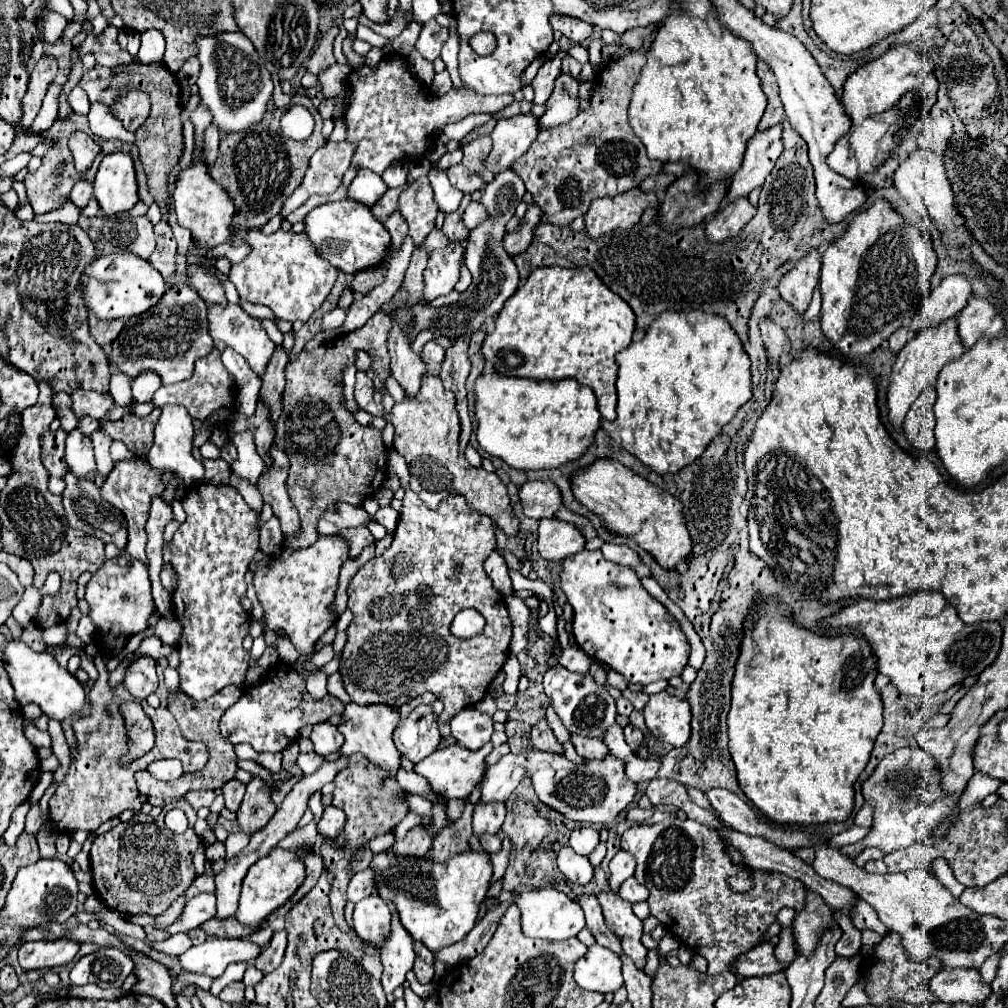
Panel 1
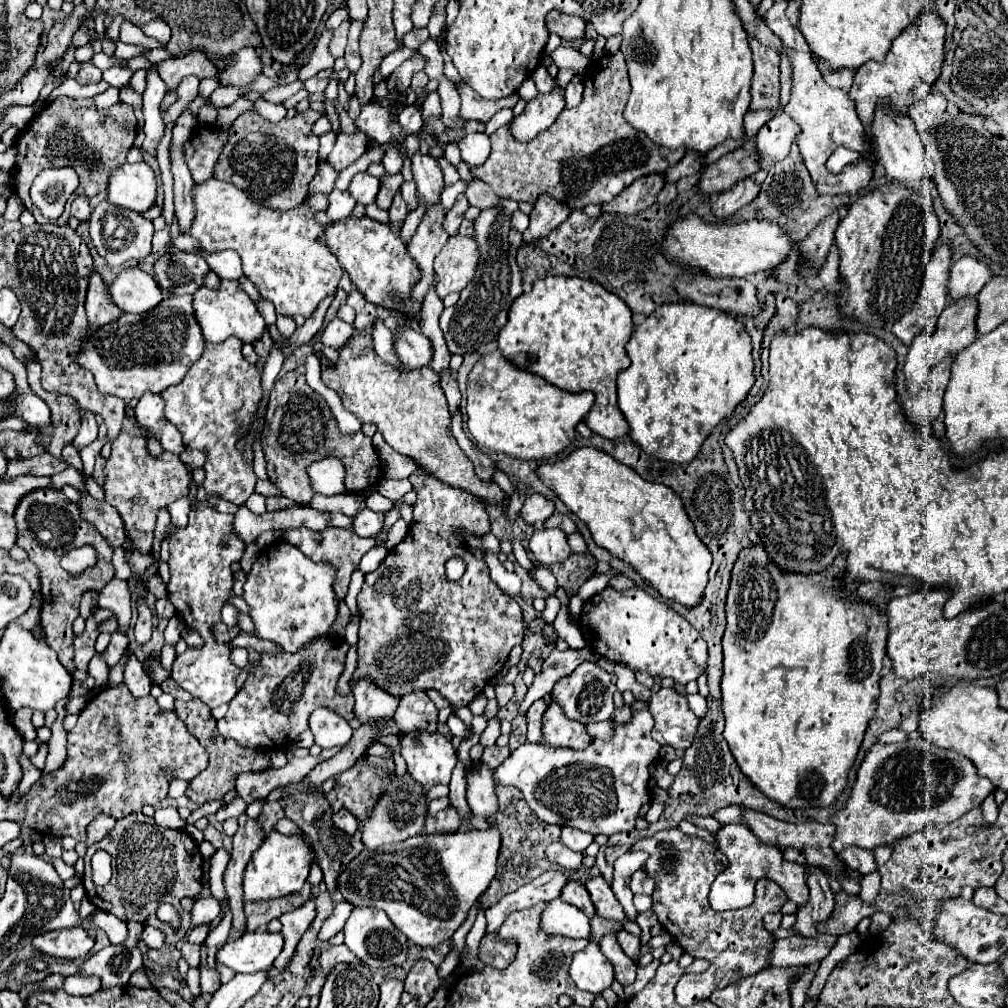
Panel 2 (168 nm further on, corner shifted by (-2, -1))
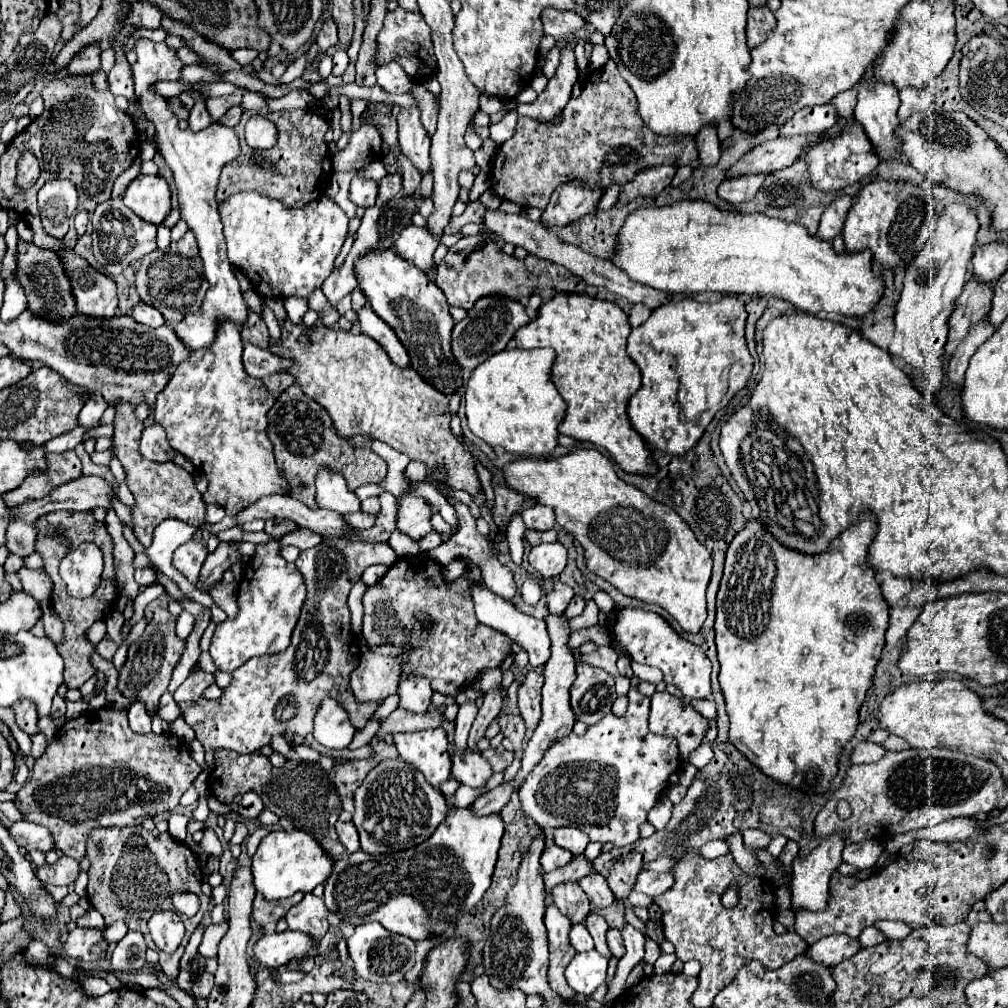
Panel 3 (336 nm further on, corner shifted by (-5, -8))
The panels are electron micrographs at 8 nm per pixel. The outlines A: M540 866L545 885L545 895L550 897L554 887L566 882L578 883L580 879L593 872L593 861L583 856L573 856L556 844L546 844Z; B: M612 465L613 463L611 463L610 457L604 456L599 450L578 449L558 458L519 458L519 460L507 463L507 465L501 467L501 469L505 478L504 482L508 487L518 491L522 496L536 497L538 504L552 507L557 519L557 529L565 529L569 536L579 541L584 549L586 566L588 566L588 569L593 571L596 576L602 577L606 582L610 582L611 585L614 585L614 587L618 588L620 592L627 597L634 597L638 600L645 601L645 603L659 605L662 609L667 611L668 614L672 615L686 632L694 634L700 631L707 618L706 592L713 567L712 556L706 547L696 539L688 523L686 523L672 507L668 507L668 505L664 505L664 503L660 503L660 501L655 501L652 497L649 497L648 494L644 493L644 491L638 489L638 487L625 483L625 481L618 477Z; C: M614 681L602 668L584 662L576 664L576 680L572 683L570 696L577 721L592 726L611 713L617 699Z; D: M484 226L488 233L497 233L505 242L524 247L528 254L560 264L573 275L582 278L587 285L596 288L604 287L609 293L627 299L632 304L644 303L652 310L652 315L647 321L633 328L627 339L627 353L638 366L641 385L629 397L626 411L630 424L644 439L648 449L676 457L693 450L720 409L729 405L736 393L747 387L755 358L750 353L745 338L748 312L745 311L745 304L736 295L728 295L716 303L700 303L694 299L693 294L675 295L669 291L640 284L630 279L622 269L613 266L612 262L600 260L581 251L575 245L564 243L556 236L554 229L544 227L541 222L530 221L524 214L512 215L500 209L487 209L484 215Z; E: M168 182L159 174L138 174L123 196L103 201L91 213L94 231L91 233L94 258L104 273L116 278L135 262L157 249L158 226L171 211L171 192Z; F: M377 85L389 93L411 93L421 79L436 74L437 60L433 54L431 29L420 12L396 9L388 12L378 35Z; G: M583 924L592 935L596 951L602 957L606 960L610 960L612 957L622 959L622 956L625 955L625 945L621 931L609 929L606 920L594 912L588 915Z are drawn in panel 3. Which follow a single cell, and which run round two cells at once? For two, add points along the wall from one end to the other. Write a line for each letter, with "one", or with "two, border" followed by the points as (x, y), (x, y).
A: two, border (573, 856), (566, 865), (544, 873)
B: one
C: one
D: two, border (693, 297), (676, 298), (652, 310)
E: two, border (122, 197), (122, 202), (136, 215), (157, 226)
F: two, border (378, 66), (390, 60), (395, 60), (417, 82)
G: two, border (610, 929), (605, 937), (607, 947), (613, 956)

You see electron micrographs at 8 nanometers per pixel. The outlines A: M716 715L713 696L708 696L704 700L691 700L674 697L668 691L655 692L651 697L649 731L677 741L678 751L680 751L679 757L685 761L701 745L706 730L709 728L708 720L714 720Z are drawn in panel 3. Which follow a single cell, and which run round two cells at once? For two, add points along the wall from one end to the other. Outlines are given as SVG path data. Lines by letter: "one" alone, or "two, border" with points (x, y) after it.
A: two, border (688, 699), (697, 710), (707, 720)

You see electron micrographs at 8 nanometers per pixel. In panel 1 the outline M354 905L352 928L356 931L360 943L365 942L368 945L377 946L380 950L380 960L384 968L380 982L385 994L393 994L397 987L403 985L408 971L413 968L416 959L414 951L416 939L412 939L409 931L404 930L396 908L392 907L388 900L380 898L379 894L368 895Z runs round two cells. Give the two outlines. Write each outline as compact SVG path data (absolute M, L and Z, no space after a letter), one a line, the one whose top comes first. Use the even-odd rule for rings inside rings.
M373 893L354 905L352 928L356 931L359 942L365 942L380 949L386 942L387 935L390 934L391 902Z
M392 907L390 934L379 949L384 968L380 982L385 994L393 994L397 987L401 987L408 971L412 970L416 959L414 943L416 939L412 939L409 931L404 930L396 908Z

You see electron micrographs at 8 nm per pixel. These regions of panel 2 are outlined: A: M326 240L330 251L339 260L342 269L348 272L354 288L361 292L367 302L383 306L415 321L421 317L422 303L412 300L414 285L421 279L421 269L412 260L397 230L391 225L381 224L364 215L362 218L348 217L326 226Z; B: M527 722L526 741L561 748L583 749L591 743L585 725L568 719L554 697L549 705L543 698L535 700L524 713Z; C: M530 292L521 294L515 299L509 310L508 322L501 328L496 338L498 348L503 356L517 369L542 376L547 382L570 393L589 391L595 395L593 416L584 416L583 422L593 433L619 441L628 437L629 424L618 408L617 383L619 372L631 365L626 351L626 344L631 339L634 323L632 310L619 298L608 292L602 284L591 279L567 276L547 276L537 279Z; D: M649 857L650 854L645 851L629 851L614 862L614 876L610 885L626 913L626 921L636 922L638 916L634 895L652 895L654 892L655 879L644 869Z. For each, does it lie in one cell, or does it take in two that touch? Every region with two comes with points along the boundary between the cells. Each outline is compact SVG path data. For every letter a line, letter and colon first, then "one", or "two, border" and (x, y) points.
A: one
B: two, border (547, 705), (541, 719), (542, 742)
C: one
D: two, border (643, 869), (639, 868), (629, 878), (628, 887), (634, 894)

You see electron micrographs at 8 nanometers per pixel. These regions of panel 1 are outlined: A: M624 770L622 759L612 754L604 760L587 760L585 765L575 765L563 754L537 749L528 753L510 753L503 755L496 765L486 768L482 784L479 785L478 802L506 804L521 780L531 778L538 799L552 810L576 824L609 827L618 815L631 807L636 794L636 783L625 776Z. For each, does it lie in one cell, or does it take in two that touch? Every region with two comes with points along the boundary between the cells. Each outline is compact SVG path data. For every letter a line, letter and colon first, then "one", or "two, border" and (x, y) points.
A: one

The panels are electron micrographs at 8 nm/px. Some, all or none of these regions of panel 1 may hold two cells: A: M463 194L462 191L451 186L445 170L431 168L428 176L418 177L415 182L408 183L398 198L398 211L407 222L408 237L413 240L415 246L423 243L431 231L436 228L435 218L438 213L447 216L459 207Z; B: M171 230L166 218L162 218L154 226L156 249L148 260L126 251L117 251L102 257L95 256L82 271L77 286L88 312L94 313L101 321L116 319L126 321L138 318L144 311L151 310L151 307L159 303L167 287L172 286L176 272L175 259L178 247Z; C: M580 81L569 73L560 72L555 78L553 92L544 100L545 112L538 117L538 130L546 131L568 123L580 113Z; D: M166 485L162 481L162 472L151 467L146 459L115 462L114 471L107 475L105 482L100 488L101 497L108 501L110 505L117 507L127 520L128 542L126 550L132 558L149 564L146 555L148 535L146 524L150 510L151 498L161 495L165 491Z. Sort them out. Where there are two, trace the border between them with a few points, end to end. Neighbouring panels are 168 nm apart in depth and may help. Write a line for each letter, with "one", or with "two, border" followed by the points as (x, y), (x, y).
A: two, border (428, 176), (428, 183), (438, 212)
B: two, border (148, 260), (160, 273), (167, 286)
C: one
D: one

